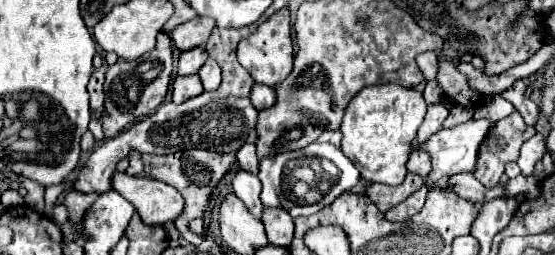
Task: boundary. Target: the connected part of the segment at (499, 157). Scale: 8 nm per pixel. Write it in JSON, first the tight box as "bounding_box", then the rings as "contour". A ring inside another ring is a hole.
{"bounding_box":[473,111,535,187],"contour":[[[515,111],[509,117],[493,123],[489,133],[479,145],[477,163],[473,175],[485,187],[495,187],[505,173],[505,163],[517,161],[519,147],[535,133],[535,127],[527,125]]]}

